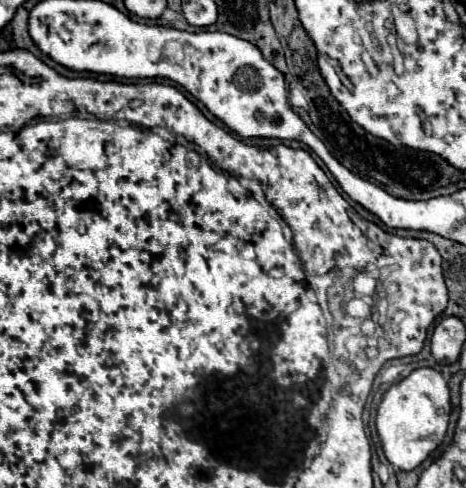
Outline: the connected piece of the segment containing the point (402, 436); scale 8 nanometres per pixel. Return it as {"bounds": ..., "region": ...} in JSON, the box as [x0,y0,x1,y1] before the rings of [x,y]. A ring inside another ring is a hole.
{"bounds":[376,367,450,471],"region":[[[432,367],[414,369],[406,379],[394,383],[378,407],[376,429],[386,459],[404,471],[416,469],[444,439],[450,417],[450,389],[440,371]]]}

